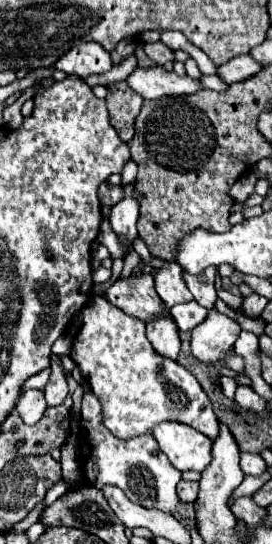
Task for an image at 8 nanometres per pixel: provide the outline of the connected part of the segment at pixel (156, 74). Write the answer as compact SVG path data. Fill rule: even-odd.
M137 67L129 77L127 85L141 95L143 99L159 99L159 97L175 97L187 95L201 89L199 79L179 77L175 71L169 73L163 67Z

